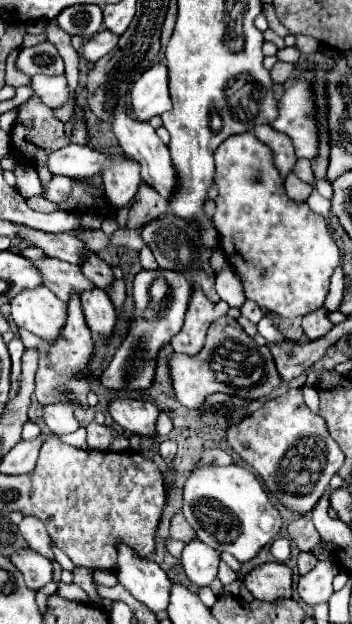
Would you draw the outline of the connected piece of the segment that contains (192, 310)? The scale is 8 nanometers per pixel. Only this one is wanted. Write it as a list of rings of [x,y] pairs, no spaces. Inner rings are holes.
[[[194,287],[184,325],[180,333],[176,333],[170,341],[172,349],[178,353],[196,355],[204,345],[204,337],[206,337],[210,323],[226,315],[228,309],[230,309],[228,303],[210,303],[206,295],[200,291],[200,287]]]

